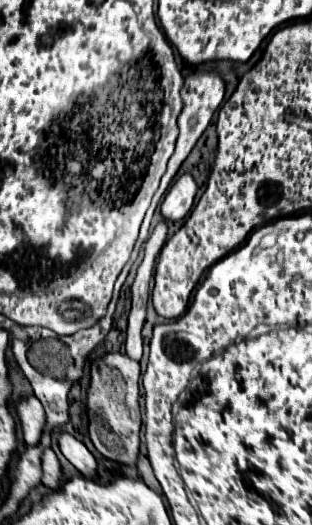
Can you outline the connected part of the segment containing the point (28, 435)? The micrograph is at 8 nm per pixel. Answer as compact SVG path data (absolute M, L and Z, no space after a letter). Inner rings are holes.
M36 396L24 398L18 402L18 418L22 424L22 432L24 432L24 440L28 446L36 446L40 442L44 424L46 424L46 414L44 408L40 404L40 400Z

